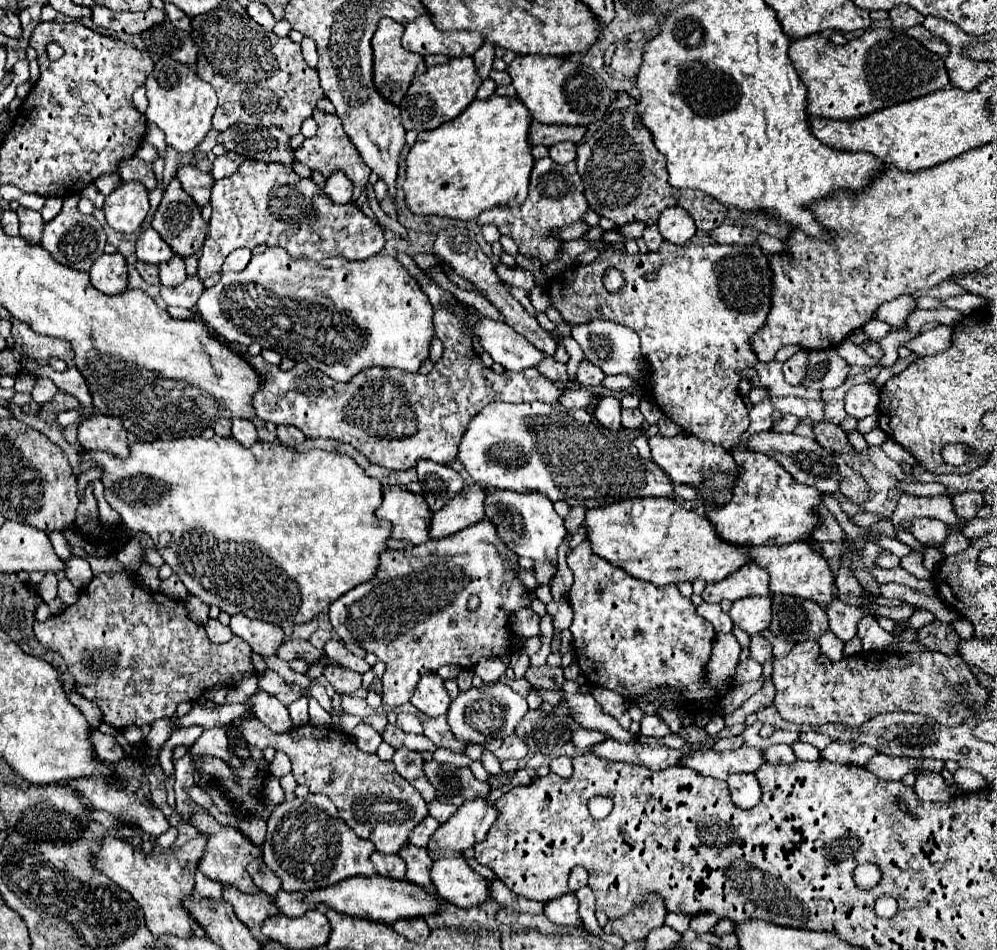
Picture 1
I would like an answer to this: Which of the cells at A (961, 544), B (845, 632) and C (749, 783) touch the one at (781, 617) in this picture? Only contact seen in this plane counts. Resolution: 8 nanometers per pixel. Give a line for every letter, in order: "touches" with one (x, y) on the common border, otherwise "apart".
A: apart
B: touches (826, 618)
C: apart

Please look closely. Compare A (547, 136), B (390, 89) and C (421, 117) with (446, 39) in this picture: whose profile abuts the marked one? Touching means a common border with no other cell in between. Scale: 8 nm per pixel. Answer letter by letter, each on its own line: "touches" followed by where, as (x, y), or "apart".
A: apart
B: touches (407, 48)
C: touches (461, 56)

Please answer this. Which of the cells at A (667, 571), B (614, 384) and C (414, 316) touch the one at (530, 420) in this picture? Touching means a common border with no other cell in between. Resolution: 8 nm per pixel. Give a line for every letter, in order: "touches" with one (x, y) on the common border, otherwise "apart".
A: touches (633, 498)
B: apart
C: apart

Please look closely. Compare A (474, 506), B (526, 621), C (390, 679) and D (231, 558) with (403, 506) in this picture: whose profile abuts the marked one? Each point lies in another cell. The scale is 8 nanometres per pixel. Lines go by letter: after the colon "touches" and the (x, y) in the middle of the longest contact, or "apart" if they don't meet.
A: touches (429, 524)
B: apart
C: touches (422, 543)
D: touches (383, 518)

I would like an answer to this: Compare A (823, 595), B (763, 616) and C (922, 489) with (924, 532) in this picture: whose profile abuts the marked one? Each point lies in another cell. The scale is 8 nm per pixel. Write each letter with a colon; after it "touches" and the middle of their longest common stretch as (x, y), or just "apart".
A: apart
B: apart
C: apart

